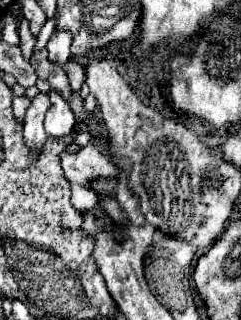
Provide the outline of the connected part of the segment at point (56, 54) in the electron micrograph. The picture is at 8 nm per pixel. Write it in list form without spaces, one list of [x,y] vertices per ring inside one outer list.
[[[55,31],[47,43],[47,51],[51,55],[51,59],[55,59],[57,63],[67,63],[67,59],[71,57],[71,31]]]

